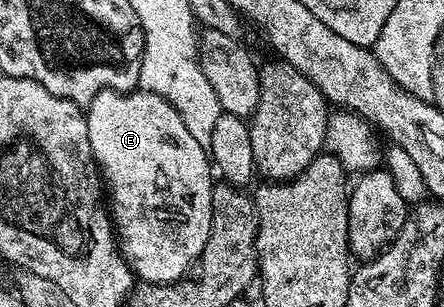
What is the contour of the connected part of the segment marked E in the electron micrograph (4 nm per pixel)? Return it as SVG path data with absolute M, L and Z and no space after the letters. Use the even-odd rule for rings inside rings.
M103 90L98 97L93 100L88 107L86 107L86 117L88 119L88 131L90 132L90 148L92 149L92 157L95 158L97 167L102 175L103 181L106 183L106 198L110 203L110 217L112 219L112 224L114 227L114 233L120 243L120 253L124 255L126 261L128 261L128 266L131 268L133 275L140 282L179 282L185 277L184 274L188 270L188 265L192 261L199 259L204 252L204 245L208 237L212 235L214 229L214 223L212 220L212 188L214 185L214 179L212 179L212 174L214 175L214 166L210 161L209 151L202 148L202 144L198 144L198 140L194 140L194 136L190 136L190 131L186 129L186 124L182 124L182 116L178 116L178 112L173 108L172 105L168 103L162 96L157 94L150 94L147 92L121 92L119 90Z

